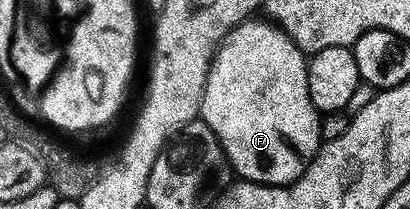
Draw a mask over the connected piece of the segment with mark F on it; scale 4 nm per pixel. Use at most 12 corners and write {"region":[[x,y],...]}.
{"region":[[269,20],[222,41],[201,121],[247,182],[323,141],[307,55]]}

